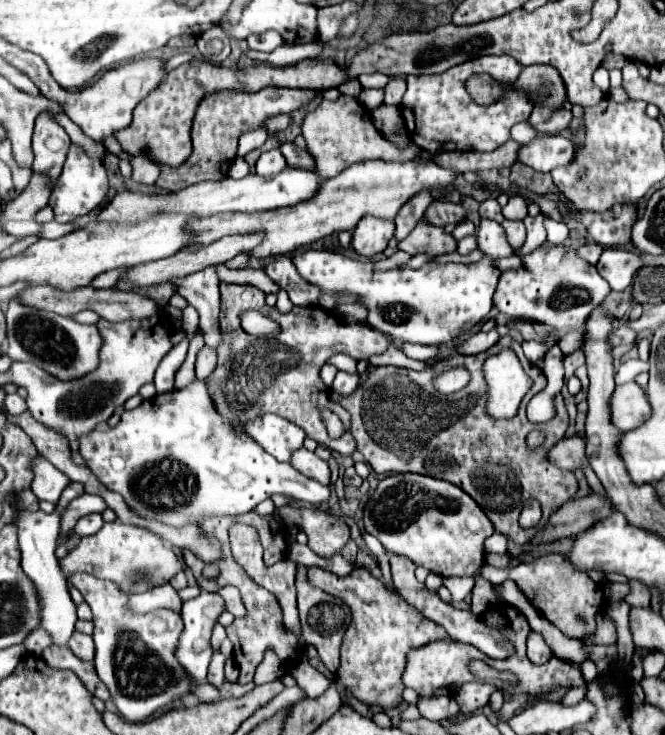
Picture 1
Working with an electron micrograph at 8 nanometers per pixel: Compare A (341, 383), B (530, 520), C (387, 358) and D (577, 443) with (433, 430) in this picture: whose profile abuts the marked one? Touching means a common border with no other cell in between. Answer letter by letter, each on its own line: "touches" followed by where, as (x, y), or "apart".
A: touches (343, 393)
B: touches (521, 512)
C: touches (405, 367)
D: touches (555, 463)

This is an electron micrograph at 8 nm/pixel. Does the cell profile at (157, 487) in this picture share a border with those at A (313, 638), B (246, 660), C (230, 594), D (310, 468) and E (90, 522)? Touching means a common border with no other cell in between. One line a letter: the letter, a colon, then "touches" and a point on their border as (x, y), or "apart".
A: apart
B: touches (217, 517)
C: apart
D: touches (307, 476)
E: apart

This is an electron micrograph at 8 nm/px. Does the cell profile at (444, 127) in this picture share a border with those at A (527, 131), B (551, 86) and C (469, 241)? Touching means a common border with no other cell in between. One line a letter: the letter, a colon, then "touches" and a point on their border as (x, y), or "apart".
A: touches (512, 126)
B: touches (524, 87)
C: apart

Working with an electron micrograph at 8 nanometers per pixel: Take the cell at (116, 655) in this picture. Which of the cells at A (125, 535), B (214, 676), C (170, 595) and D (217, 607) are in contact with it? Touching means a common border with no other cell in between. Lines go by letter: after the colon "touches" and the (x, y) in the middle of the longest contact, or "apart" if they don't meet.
A: touches (101, 578)
B: apart
C: touches (150, 610)
D: touches (175, 651)

